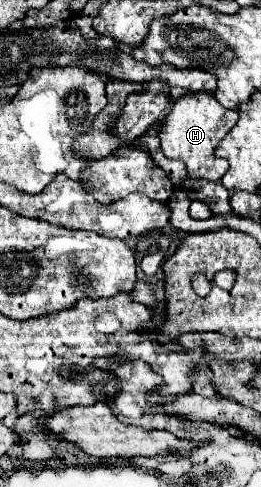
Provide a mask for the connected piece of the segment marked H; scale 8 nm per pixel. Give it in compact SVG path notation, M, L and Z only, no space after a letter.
M187 91L183 97L175 101L169 115L163 121L161 129L161 149L165 157L179 159L187 165L187 173L191 177L205 177L209 181L219 181L227 171L227 161L213 157L213 149L217 143L229 133L229 129L237 123L237 111L225 109L215 97L209 93L191 93Z

